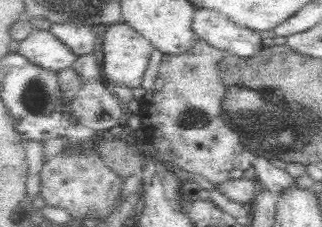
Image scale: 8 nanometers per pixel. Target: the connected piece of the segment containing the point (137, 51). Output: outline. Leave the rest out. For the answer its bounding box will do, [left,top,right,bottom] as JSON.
[100,22,152,89]

